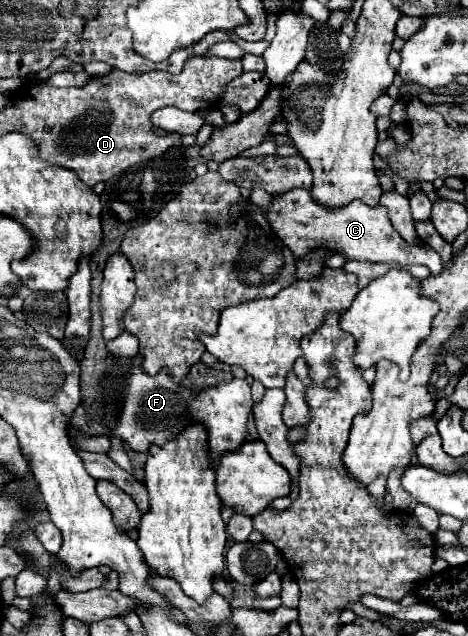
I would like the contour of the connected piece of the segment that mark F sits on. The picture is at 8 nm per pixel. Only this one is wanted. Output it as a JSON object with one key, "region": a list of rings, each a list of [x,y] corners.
{"region":[[[124,359],[126,367],[132,369],[128,375],[128,389],[124,393],[124,405],[120,409],[120,417],[116,421],[116,429],[108,431],[106,435],[120,435],[124,443],[138,453],[148,451],[148,447],[164,445],[172,435],[178,435],[184,427],[192,421],[204,423],[210,437],[210,459],[216,463],[222,453],[240,447],[246,439],[246,421],[248,413],[254,405],[250,397],[250,385],[244,379],[232,379],[228,383],[220,383],[218,387],[204,389],[200,395],[194,395],[190,389],[170,381],[164,373],[156,377],[148,377],[142,373],[140,367],[134,367],[130,359]]]}

